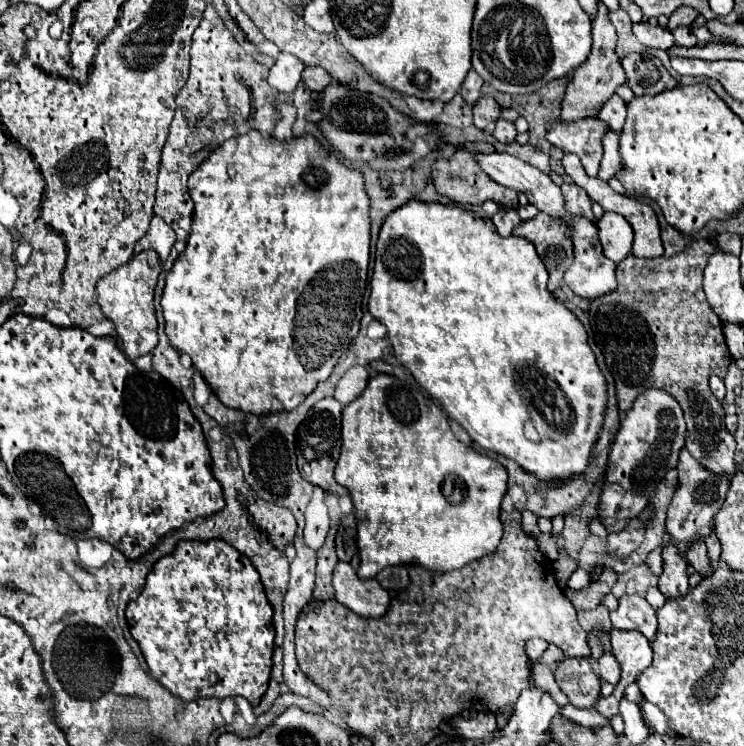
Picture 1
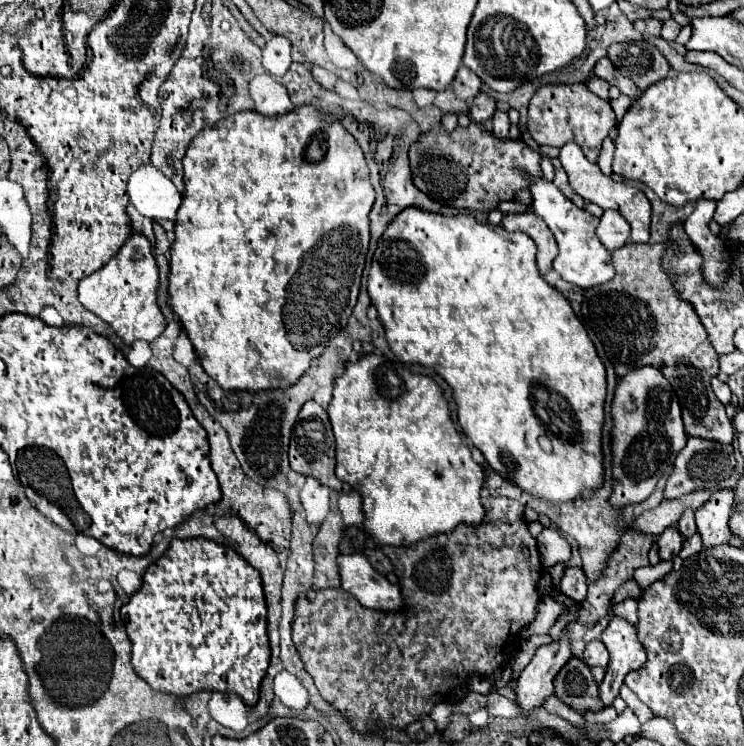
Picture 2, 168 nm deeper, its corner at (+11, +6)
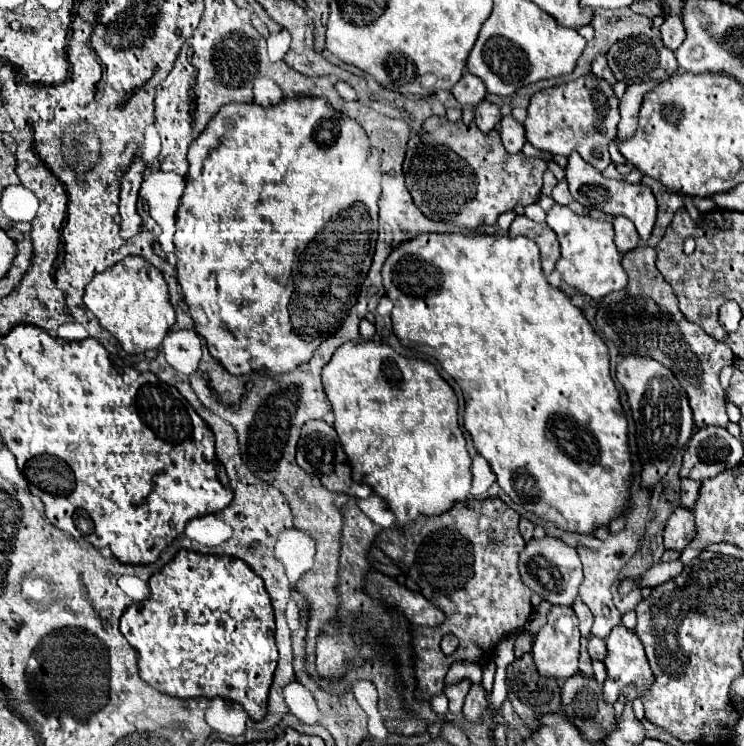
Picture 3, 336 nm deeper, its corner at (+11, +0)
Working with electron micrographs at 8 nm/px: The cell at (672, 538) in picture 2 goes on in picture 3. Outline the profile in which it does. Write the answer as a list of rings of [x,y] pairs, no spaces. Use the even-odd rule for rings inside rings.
[[[679,506],[669,516],[669,520],[665,524],[665,532],[663,532],[665,548],[683,552],[685,546],[693,540],[693,532],[695,530],[697,530],[697,526],[693,524],[693,510],[687,510],[687,508]]]

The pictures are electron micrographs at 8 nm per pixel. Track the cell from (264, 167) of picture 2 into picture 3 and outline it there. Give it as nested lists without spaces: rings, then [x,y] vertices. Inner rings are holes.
[[[283,98],[275,106],[249,104],[225,104],[207,124],[197,140],[189,146],[189,172],[187,186],[177,210],[175,232],[175,256],[179,270],[179,284],[183,288],[185,302],[191,308],[197,334],[207,340],[211,356],[215,356],[231,374],[251,374],[265,370],[267,374],[285,374],[307,362],[313,356],[313,348],[321,344],[329,332],[335,332],[353,302],[359,296],[359,284],[367,276],[377,240],[377,200],[381,194],[381,154],[371,146],[367,132],[353,118],[333,110],[325,98]]]

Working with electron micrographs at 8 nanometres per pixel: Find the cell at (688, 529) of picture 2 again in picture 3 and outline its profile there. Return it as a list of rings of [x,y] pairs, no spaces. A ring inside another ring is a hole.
[[[681,480],[681,506],[685,508],[693,508],[697,494],[699,494],[699,482],[693,480]]]

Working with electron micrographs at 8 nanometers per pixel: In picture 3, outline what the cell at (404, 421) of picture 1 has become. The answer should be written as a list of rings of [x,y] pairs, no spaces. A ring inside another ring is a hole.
[[[375,340],[349,342],[349,344],[343,344],[341,348],[337,348],[337,352],[329,360],[329,364],[323,368],[323,388],[325,388],[327,398],[333,404],[335,430],[337,430],[341,444],[343,444],[347,456],[349,456],[349,462],[351,462],[351,468],[353,468],[353,480],[369,484],[375,494],[379,494],[381,498],[387,500],[387,506],[397,516],[397,522],[395,522],[397,526],[405,526],[407,522],[413,522],[417,518],[417,514],[423,514],[423,516],[443,514],[445,510],[449,510],[453,506],[455,500],[465,502],[465,498],[469,496],[469,490],[471,490],[471,456],[467,454],[465,436],[463,436],[459,422],[457,422],[457,396],[455,396],[453,388],[439,376],[439,372],[435,370],[435,366],[431,362],[421,360],[421,358],[401,356],[385,342],[375,342]]]

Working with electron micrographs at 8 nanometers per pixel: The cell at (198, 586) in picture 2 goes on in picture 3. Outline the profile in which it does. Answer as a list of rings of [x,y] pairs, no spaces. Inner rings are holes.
[[[181,550],[163,570],[159,570],[151,576],[149,588],[151,588],[151,598],[145,600],[143,604],[131,606],[127,610],[127,614],[121,616],[121,632],[137,652],[141,678],[155,690],[175,696],[175,698],[197,698],[197,696],[215,698],[215,696],[219,696],[225,700],[237,700],[245,708],[245,712],[249,714],[251,720],[263,720],[263,716],[267,714],[267,696],[269,696],[269,688],[273,682],[273,672],[277,668],[277,646],[275,646],[275,636],[273,636],[275,616],[273,616],[271,600],[269,600],[263,580],[239,558],[225,556],[225,554],[199,554],[199,552],[191,552],[191,550]]]

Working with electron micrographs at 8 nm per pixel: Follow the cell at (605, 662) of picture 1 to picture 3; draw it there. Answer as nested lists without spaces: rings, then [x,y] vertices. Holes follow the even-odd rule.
[[[591,636],[589,638],[589,656],[591,660],[605,660],[605,640],[603,638],[597,638],[597,636]]]

